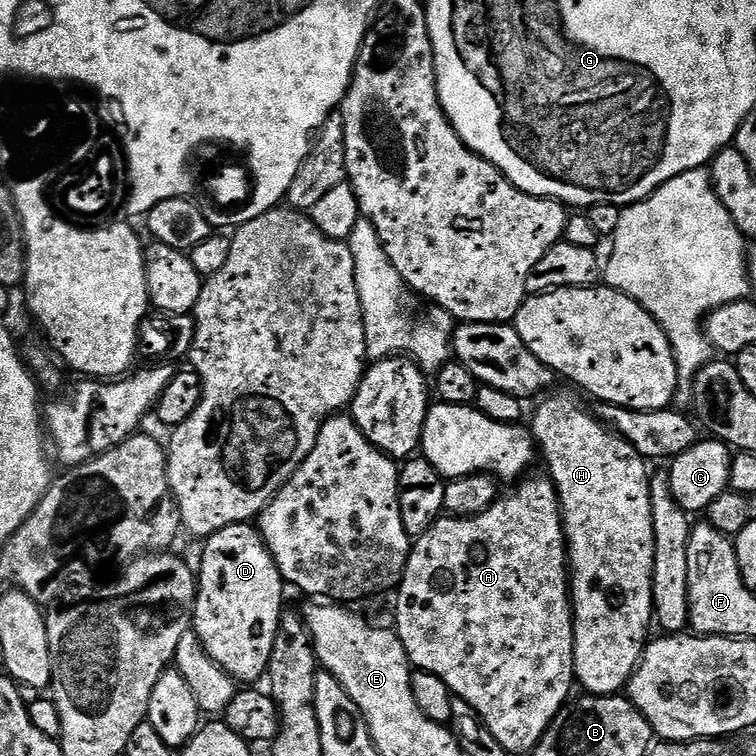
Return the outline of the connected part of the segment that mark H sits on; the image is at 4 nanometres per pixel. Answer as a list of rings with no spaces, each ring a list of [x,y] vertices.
[[[552,396],[549,400],[541,399],[536,413],[532,416],[530,431],[542,460],[548,463],[547,475],[556,486],[556,494],[560,501],[560,515],[564,517],[564,539],[568,546],[568,562],[570,565],[570,595],[572,598],[572,629],[574,630],[574,670],[576,680],[584,687],[585,693],[594,696],[615,696],[623,693],[628,687],[628,679],[640,664],[646,645],[649,643],[648,627],[653,627],[652,579],[654,578],[654,518],[651,517],[651,486],[649,484],[650,468],[644,457],[634,450],[628,442],[616,435],[610,428],[601,424],[591,411],[579,408],[568,396]]]

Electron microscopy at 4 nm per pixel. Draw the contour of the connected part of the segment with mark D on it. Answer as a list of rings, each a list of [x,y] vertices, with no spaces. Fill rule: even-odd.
[[[251,523],[226,526],[207,537],[205,544],[208,545],[200,556],[200,568],[198,564],[196,602],[192,610],[191,627],[212,661],[236,683],[250,686],[268,671],[270,650],[274,650],[274,638],[280,625],[280,613],[286,608],[286,585],[270,550],[264,545],[259,527]]]

